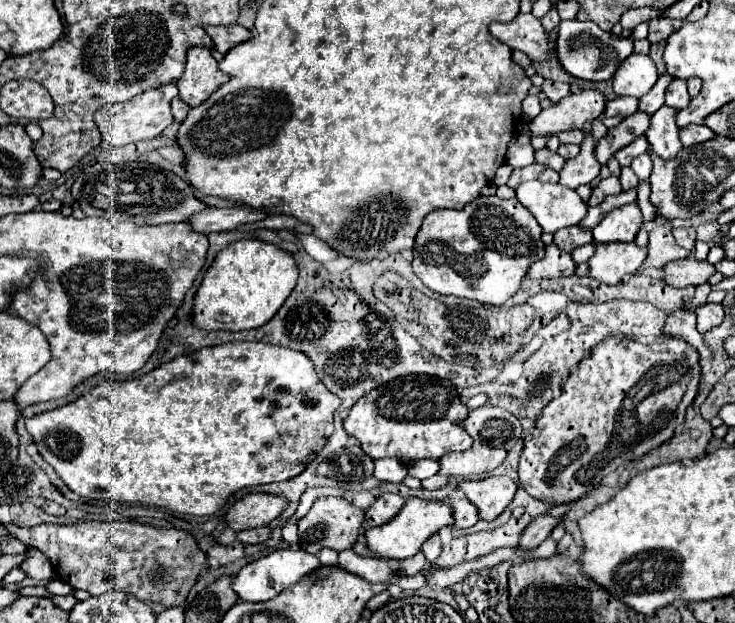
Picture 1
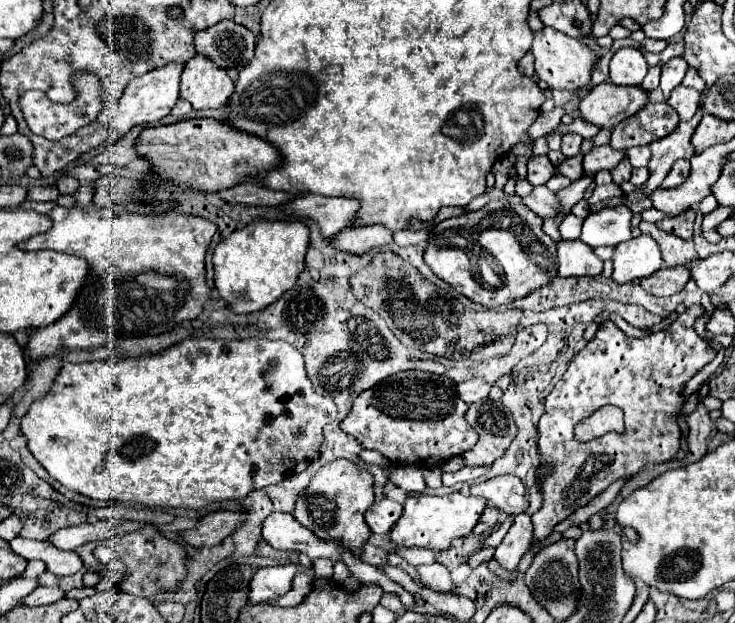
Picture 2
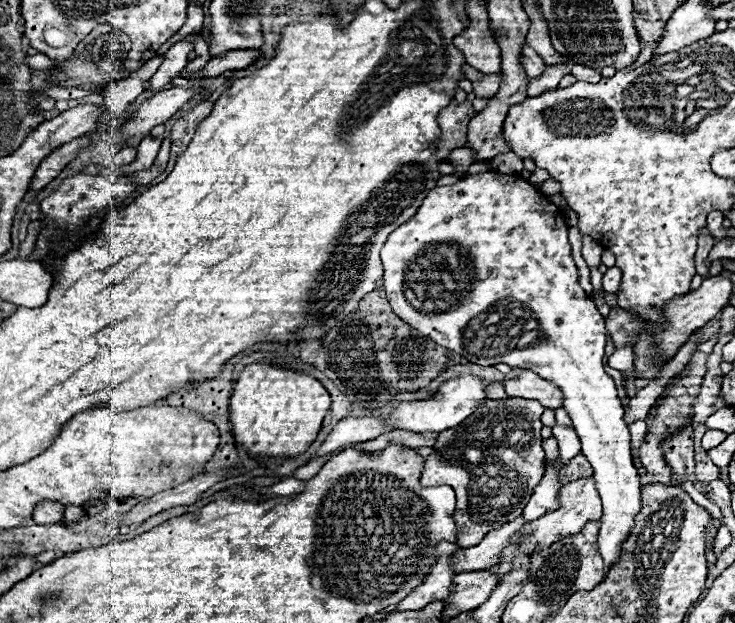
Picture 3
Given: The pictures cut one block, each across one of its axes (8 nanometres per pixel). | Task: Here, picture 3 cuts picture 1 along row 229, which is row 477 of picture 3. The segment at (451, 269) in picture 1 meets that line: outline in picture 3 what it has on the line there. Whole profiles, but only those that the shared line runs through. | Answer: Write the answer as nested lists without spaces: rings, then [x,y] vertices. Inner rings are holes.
[[[506,398],[504,402],[486,400],[484,406],[474,416],[438,434],[438,442],[434,446],[436,454],[426,456],[426,466],[420,476],[420,484],[422,486],[448,484],[454,488],[456,492],[454,520],[458,524],[458,544],[466,544],[466,548],[474,546],[482,540],[482,536],[486,536],[486,532],[500,528],[504,522],[510,522],[522,514],[526,500],[530,500],[530,492],[540,482],[544,470],[544,450],[540,438],[542,412],[544,406],[536,400],[524,400],[524,398]]]

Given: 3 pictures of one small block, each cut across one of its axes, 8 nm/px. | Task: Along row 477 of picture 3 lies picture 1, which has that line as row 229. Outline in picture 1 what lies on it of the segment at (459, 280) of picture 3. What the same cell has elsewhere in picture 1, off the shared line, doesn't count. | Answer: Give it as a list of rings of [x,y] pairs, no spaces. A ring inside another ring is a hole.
[[[628,204],[608,212],[602,222],[592,230],[594,242],[608,244],[608,242],[634,242],[638,230],[642,226],[642,214],[636,204]]]

